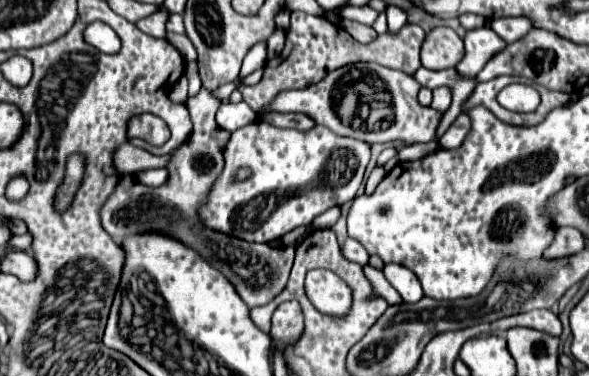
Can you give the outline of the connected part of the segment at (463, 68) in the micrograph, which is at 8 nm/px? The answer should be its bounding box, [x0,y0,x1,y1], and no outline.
[458,27,508,77]

